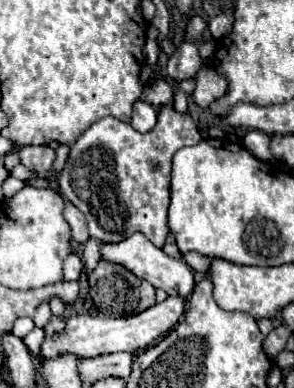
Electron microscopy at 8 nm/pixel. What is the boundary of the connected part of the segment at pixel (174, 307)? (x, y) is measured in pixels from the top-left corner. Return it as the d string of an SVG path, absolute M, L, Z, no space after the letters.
M168 297L164 303L156 303L154 307L132 315L132 317L90 317L90 315L72 315L66 321L66 331L60 335L54 335L52 339L46 339L40 351L40 357L56 357L60 353L76 353L80 359L84 357L96 357L104 353L118 353L118 351L138 351L150 347L156 339L164 337L180 319L184 313L184 299L180 297Z

